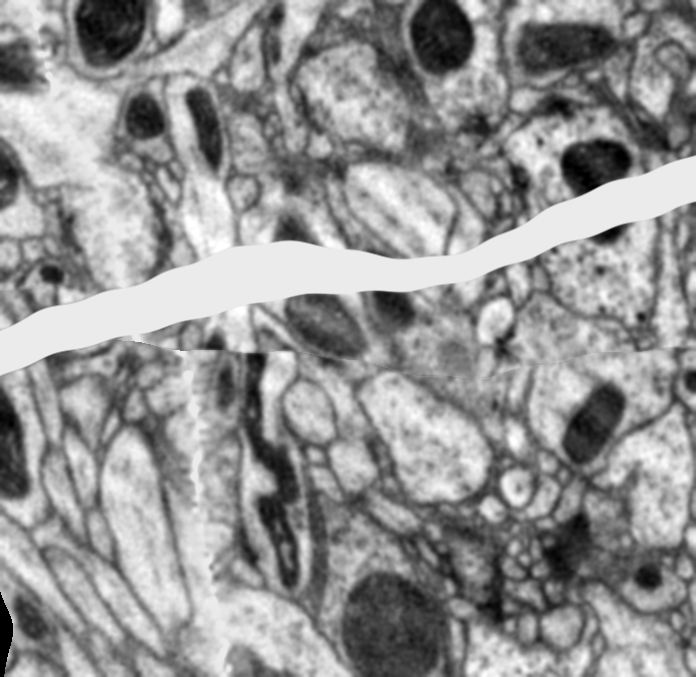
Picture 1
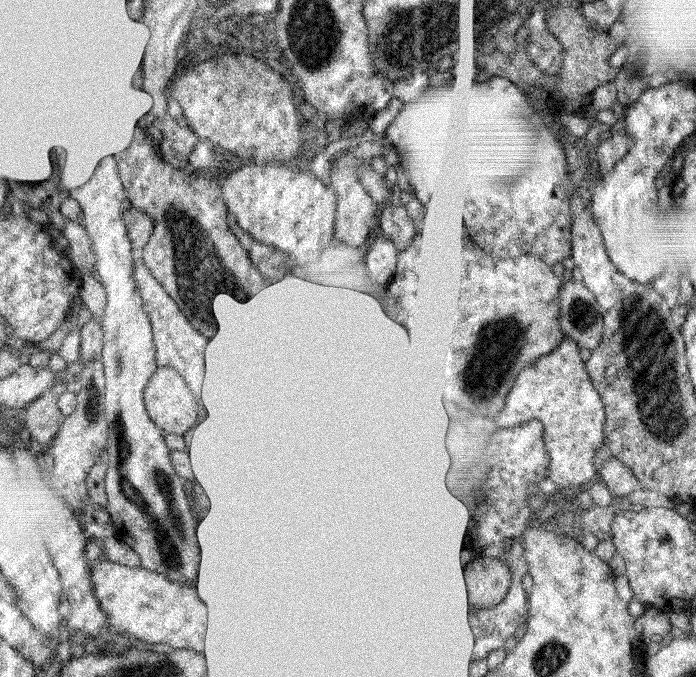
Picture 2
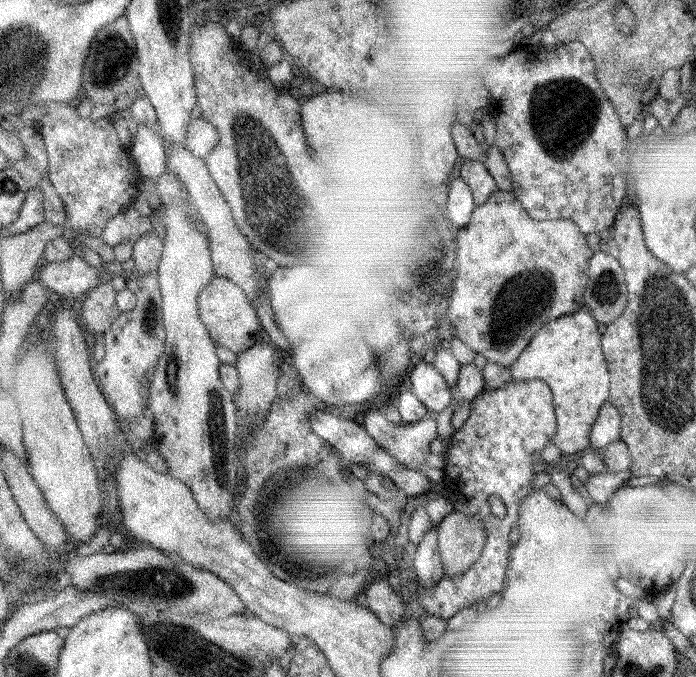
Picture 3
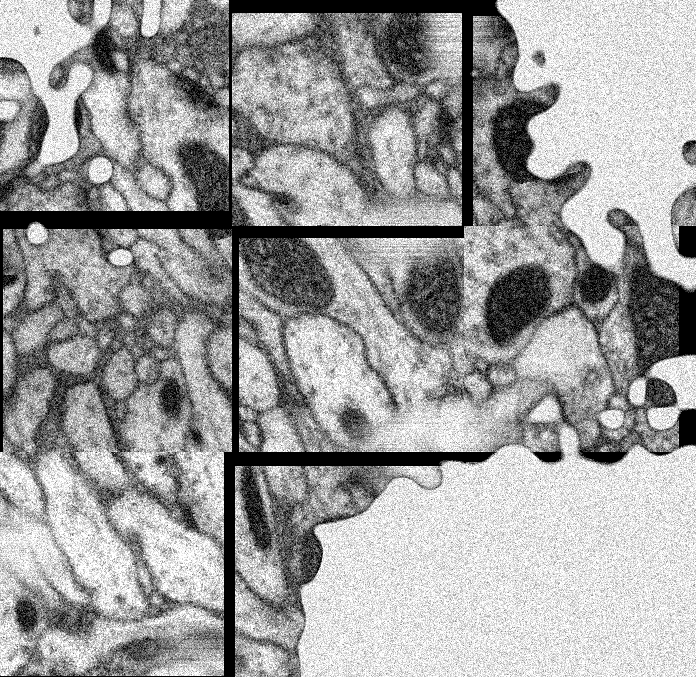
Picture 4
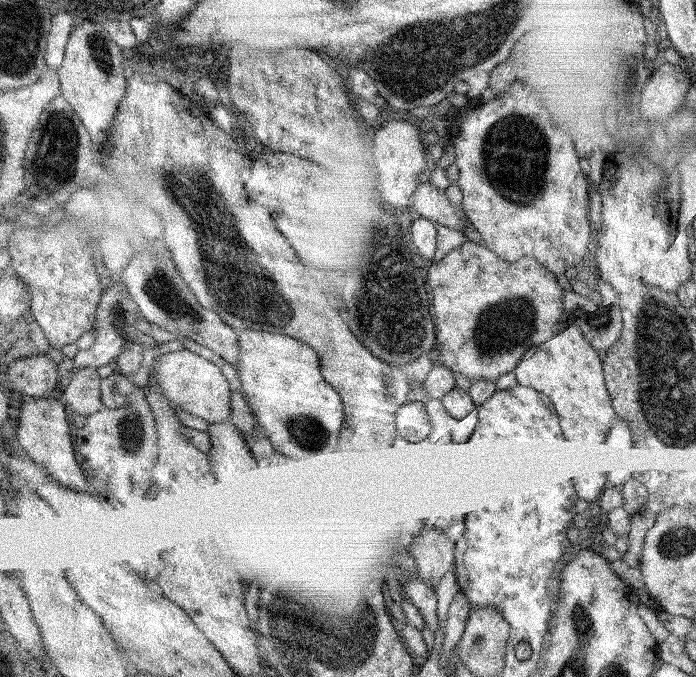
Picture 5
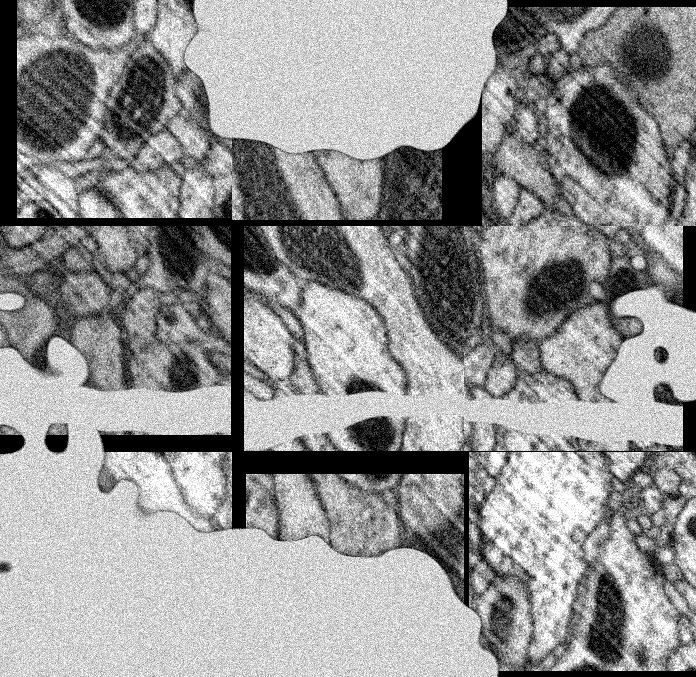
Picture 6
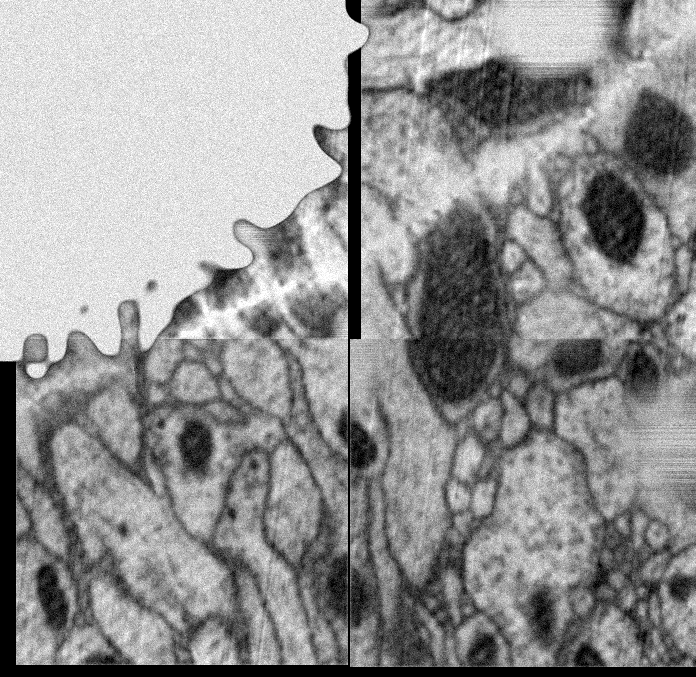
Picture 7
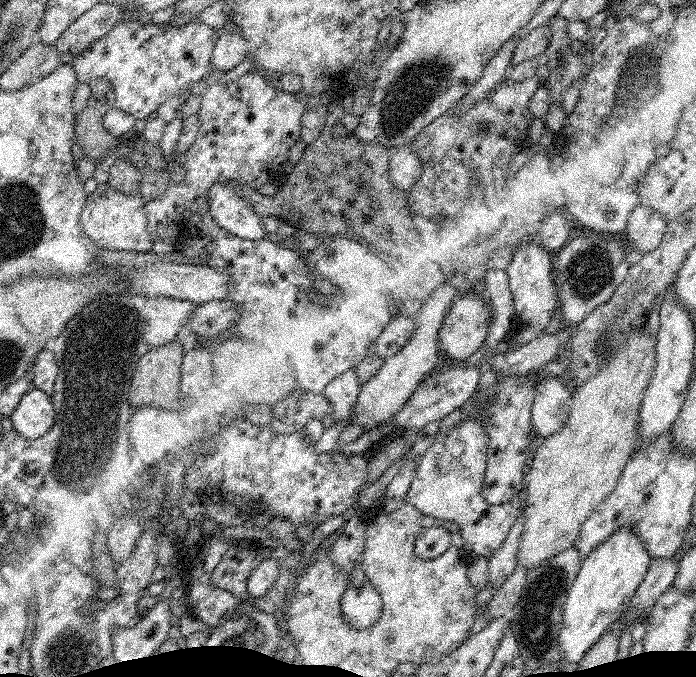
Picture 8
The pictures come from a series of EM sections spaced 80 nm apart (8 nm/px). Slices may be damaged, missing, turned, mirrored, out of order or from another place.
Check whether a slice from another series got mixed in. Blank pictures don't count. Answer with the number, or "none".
8

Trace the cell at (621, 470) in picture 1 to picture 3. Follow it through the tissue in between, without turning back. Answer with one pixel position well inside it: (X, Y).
(568, 353)

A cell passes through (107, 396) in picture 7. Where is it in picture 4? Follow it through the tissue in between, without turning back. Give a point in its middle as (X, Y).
(86, 422)

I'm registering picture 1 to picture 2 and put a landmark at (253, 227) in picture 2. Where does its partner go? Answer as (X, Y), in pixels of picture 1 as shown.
(363, 224)

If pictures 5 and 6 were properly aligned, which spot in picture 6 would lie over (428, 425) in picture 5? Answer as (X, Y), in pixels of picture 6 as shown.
(468, 428)

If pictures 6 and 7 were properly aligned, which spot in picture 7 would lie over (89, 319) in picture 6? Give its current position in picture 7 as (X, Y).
(106, 396)

